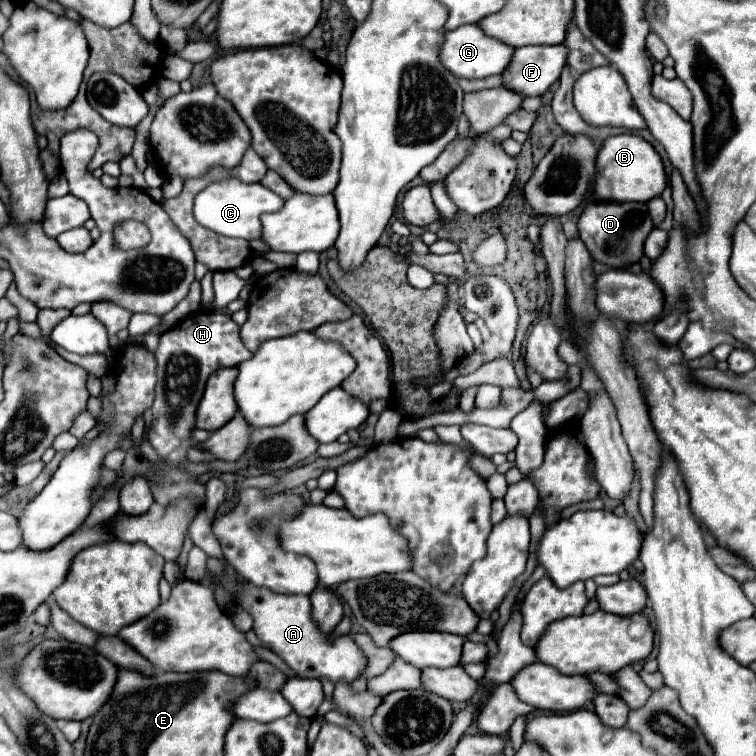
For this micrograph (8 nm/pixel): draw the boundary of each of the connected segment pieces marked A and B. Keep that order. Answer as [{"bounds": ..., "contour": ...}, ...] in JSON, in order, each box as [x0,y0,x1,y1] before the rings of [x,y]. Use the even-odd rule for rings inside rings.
[{"bounds":[239,584,367,682],"contour":[[[243,584],[239,590],[239,604],[253,616],[253,630],[265,644],[273,646],[275,654],[281,656],[291,670],[295,670],[301,678],[329,678],[331,682],[347,680],[353,682],[359,672],[363,672],[367,658],[355,646],[351,634],[341,636],[329,642],[329,634],[319,632],[315,622],[311,620],[311,602],[309,596],[303,594],[275,594],[267,588],[259,588],[253,584]]]},{"bounds":[595,134,667,202],"contour":[[[635,134],[611,136],[603,142],[597,156],[597,180],[595,180],[595,196],[605,202],[649,202],[667,186],[665,168],[657,150]]]}]

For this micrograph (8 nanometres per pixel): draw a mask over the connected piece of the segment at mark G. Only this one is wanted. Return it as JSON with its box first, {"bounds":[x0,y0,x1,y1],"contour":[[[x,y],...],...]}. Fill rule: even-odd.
{"bounds":[441,24,515,78],"contour":[[[465,24],[445,34],[445,42],[441,46],[441,62],[457,78],[487,78],[491,74],[501,74],[503,68],[507,68],[507,64],[511,62],[513,50],[515,48],[487,36],[479,28],[479,24]],[[485,68],[497,68],[497,70],[485,70]]]}

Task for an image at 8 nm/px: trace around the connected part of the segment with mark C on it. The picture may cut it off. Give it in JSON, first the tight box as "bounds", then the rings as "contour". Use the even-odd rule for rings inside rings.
{"bounds":[195,176,283,240],"contour":[[[231,176],[227,180],[211,182],[205,190],[195,196],[195,220],[205,228],[231,238],[255,240],[261,236],[261,222],[259,216],[265,212],[277,212],[283,208],[283,200],[265,188],[263,184],[245,184],[239,178]],[[247,236],[247,238],[245,238]]]}

